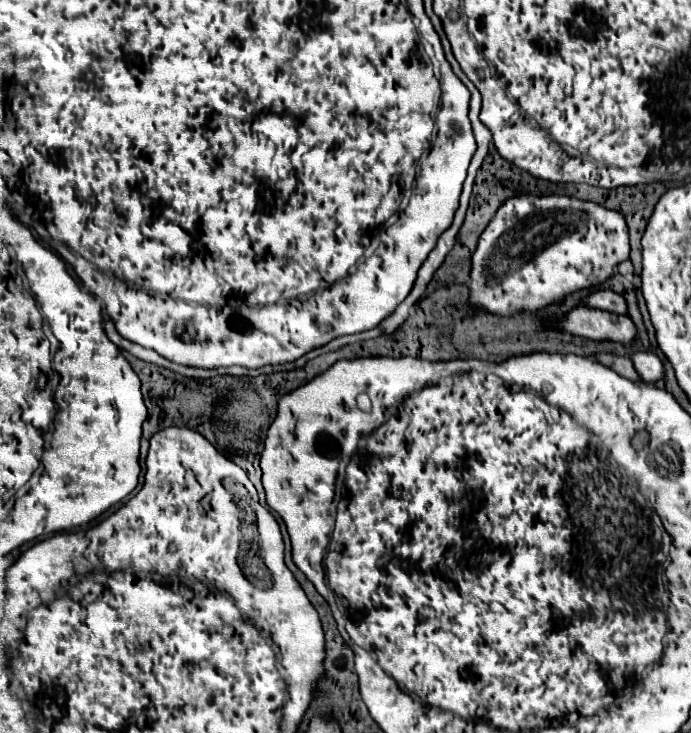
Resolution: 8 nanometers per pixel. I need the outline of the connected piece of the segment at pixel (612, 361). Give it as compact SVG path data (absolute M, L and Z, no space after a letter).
M598 352L594 356L598 362L602 362L604 366L610 366L612 370L616 370L620 376L630 378L630 380L640 380L632 362L626 356L618 356L618 354L610 354L610 352Z

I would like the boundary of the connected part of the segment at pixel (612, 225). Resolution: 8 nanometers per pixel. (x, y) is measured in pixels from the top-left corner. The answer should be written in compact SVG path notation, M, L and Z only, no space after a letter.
M518 196L510 198L496 212L482 232L472 256L470 304L482 306L500 316L512 316L518 310L536 312L546 304L564 298L570 292L596 286L614 274L618 262L628 260L628 226L620 212L594 202L582 202L566 196Z

